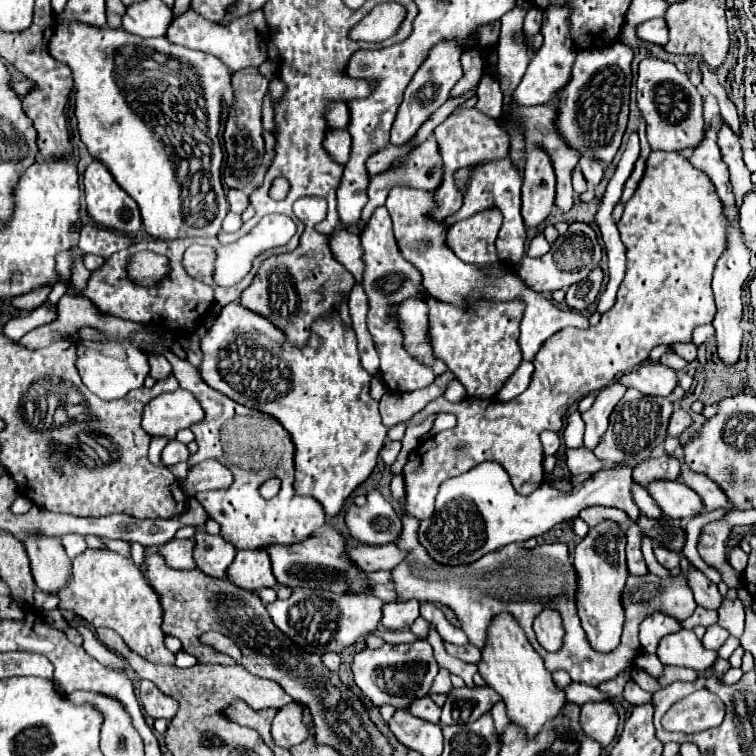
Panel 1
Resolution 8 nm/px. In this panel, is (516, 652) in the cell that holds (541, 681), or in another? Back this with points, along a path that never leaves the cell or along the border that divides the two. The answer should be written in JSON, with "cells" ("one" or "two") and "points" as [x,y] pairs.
{"cells":"one","points":[[530,667]]}

